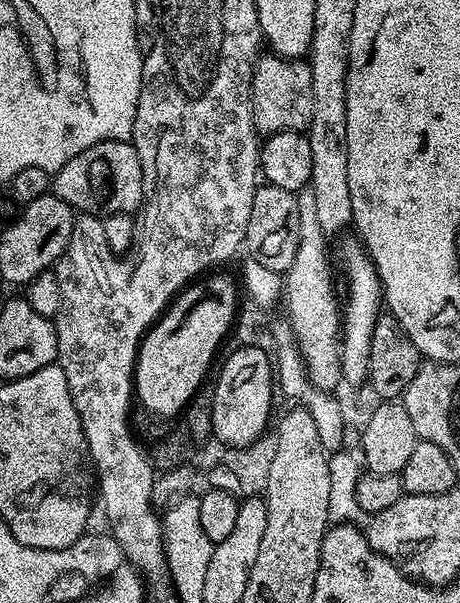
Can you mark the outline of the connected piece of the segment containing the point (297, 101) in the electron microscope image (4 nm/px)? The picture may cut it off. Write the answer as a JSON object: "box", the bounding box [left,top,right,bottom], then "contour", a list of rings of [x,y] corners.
{"box":[251,55,313,134],"contour":[[[260,55],[251,75],[251,109],[255,131],[259,134],[273,132],[303,132],[313,118],[313,78],[311,65],[302,59],[287,60],[283,55]]]}

